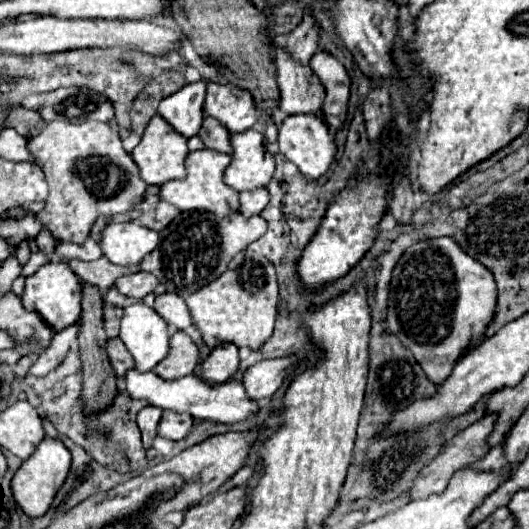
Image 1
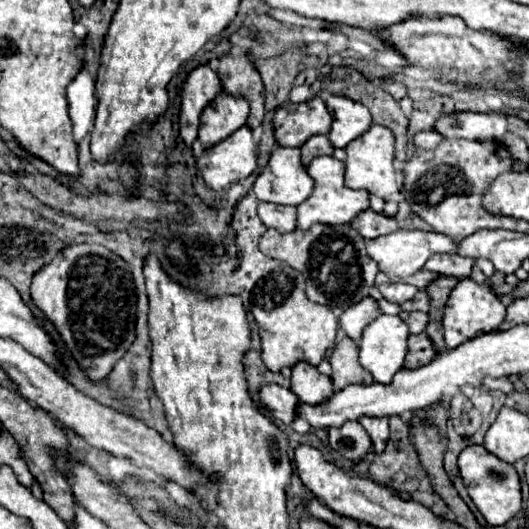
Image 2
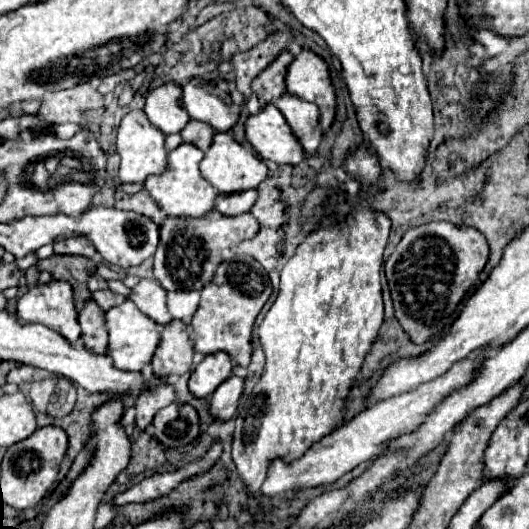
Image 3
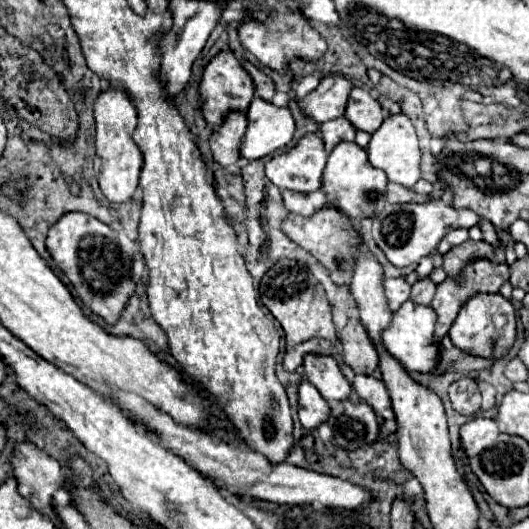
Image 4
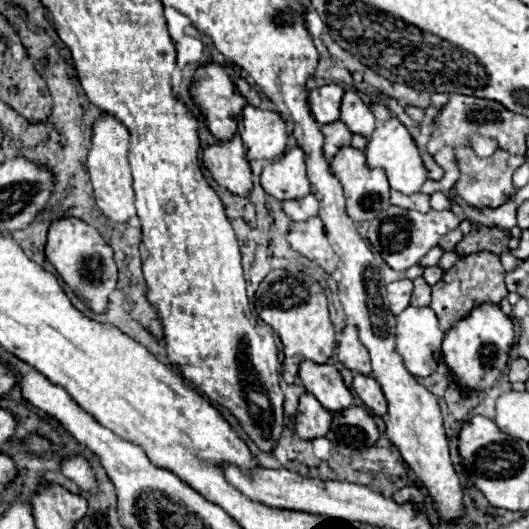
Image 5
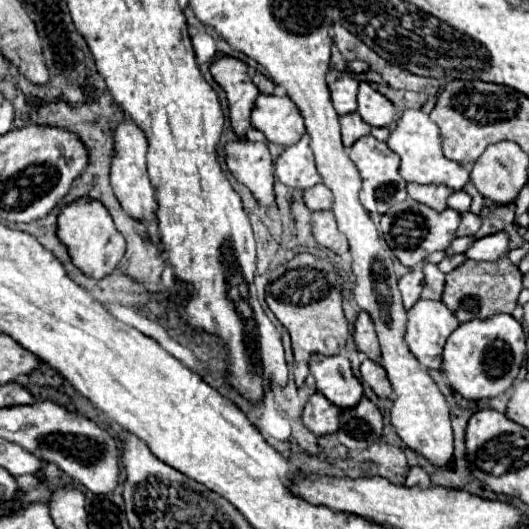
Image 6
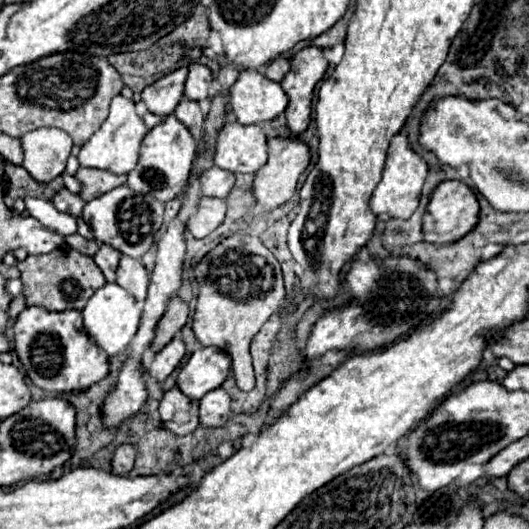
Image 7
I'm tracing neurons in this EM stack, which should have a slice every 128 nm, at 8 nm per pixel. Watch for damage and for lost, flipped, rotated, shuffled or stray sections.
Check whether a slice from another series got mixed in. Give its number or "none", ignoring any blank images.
none

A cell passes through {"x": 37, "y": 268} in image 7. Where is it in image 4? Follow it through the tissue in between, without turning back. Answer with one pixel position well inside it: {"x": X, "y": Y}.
{"x": 481, "y": 276}

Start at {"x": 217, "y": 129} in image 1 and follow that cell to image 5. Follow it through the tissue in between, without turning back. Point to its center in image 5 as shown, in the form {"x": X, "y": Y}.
{"x": 337, "y": 135}

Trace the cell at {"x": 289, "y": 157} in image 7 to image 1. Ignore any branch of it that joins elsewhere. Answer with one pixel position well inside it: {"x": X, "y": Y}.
{"x": 300, "y": 92}

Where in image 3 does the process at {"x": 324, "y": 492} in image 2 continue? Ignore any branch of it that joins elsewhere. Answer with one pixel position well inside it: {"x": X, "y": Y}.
{"x": 159, "y": 485}

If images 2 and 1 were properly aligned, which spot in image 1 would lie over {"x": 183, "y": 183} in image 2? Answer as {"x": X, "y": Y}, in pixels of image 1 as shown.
{"x": 338, "y": 167}

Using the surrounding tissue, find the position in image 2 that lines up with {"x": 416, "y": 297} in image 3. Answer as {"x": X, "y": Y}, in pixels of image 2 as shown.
{"x": 107, "y": 314}

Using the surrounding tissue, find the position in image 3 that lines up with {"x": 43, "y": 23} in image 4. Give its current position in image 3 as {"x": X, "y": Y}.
{"x": 485, "y": 23}

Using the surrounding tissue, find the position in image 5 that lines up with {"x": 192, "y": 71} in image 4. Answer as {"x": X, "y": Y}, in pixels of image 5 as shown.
{"x": 180, "y": 81}

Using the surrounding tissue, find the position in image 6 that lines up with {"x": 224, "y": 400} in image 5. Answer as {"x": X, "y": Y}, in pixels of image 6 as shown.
{"x": 229, "y": 391}

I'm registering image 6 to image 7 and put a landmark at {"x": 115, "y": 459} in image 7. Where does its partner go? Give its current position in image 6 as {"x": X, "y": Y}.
{"x": 428, "y": 472}

